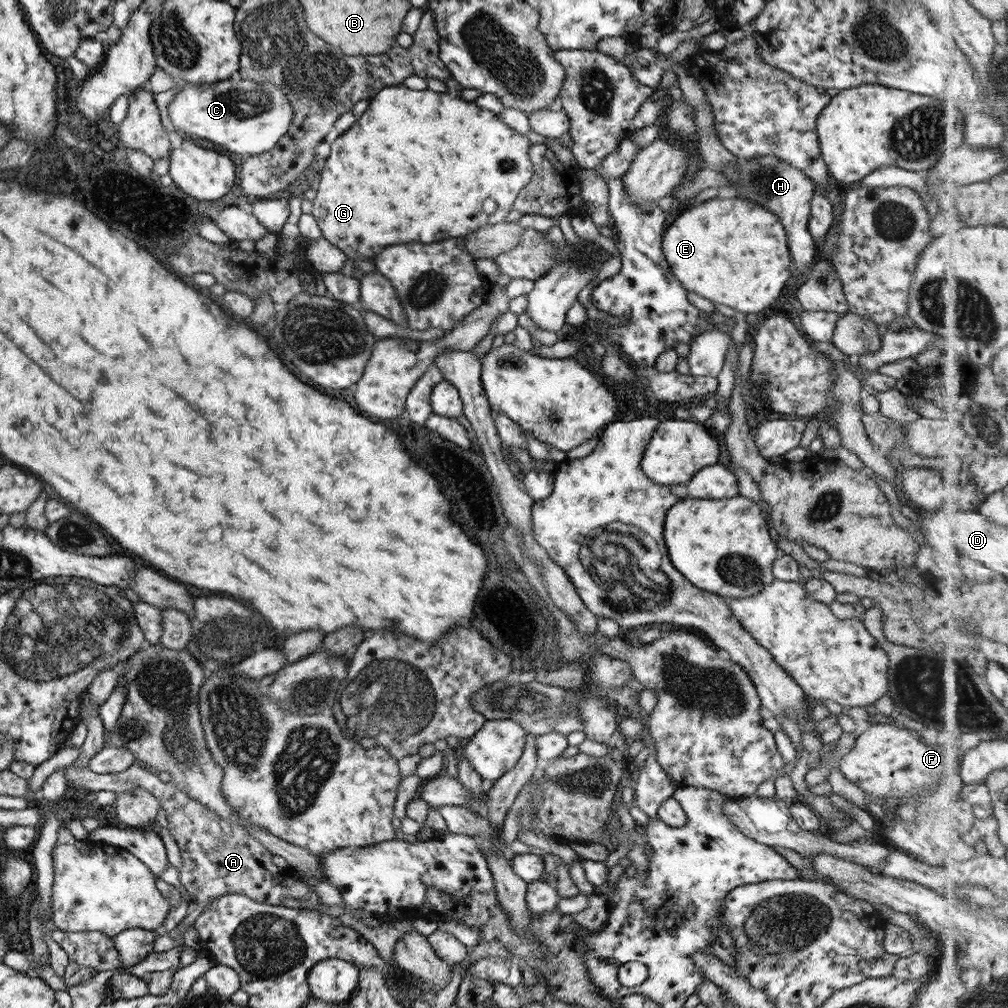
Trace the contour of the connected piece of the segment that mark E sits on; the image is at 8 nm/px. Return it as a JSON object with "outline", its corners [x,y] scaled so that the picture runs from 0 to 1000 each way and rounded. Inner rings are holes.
{"outline":[[[729,194],[700,198],[665,216],[657,232],[656,248],[680,288],[737,312],[761,306],[785,274],[779,230],[771,214]]]}

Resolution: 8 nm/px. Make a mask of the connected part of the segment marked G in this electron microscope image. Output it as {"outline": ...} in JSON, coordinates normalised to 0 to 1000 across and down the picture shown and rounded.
{"outline":[[[400,84],[388,85],[376,89],[366,101],[364,109],[340,130],[328,143],[328,152],[320,162],[318,177],[314,185],[313,196],[310,198],[309,215],[318,229],[318,234],[333,244],[344,257],[370,258],[380,244],[400,242],[400,240],[434,240],[446,236],[459,236],[470,228],[483,223],[491,223],[500,219],[508,208],[510,196],[527,177],[528,163],[525,160],[525,139],[521,134],[511,131],[497,121],[494,114],[477,109],[469,101],[447,97],[443,92],[428,91],[428,89],[406,89]]]}

